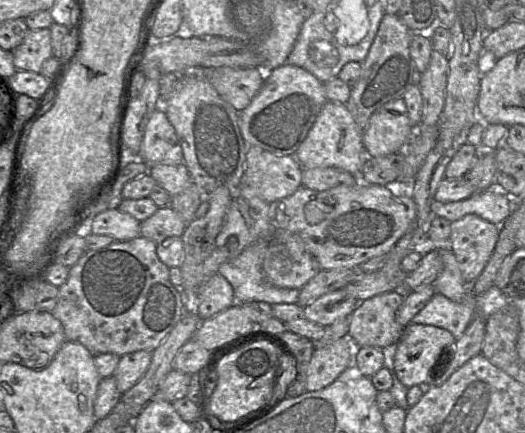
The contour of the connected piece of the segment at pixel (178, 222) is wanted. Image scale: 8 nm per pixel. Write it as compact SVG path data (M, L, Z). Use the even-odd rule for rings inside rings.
M170 205L160 207L149 218L140 224L140 235L156 244L168 237L182 237L187 223L181 215Z

